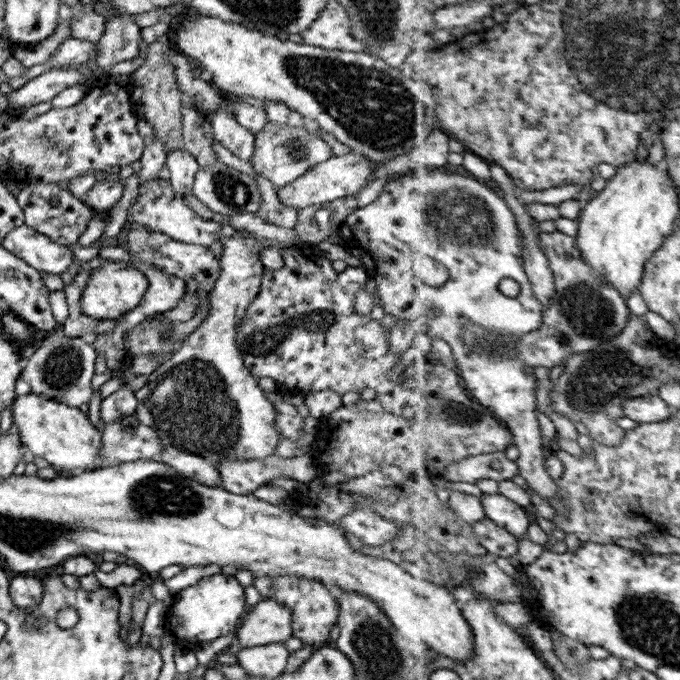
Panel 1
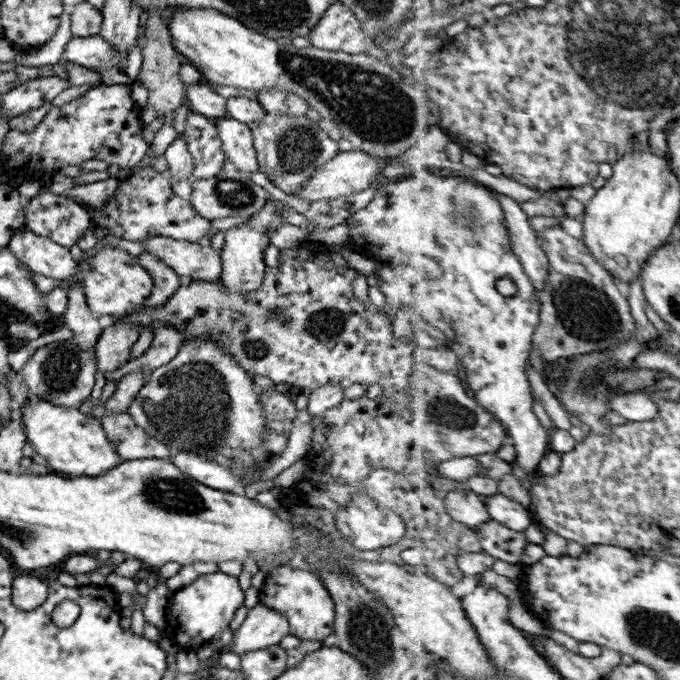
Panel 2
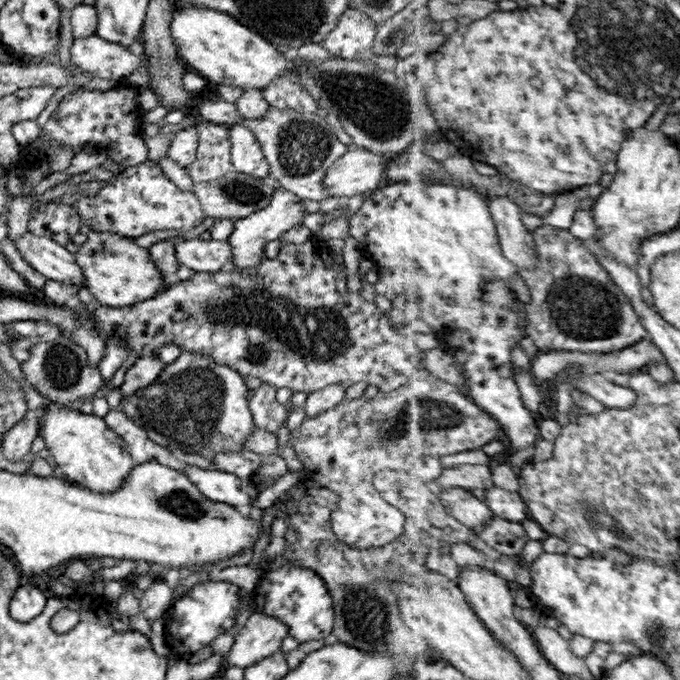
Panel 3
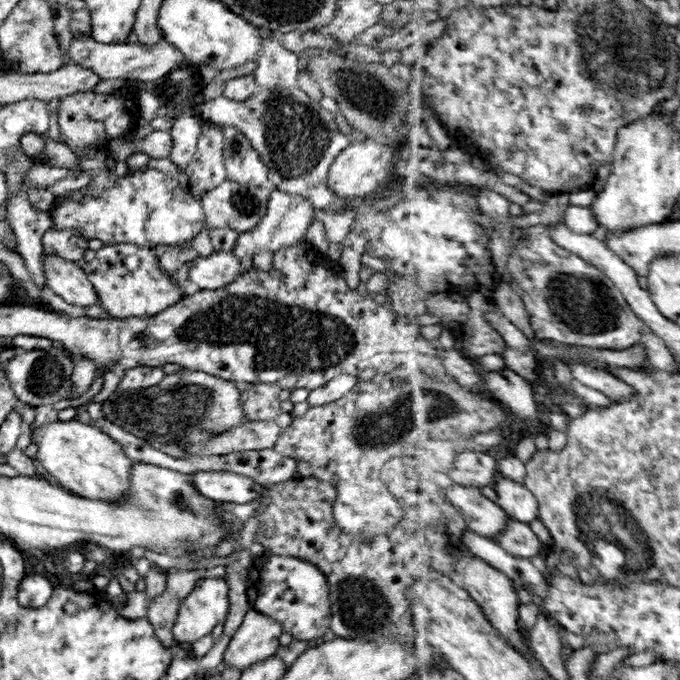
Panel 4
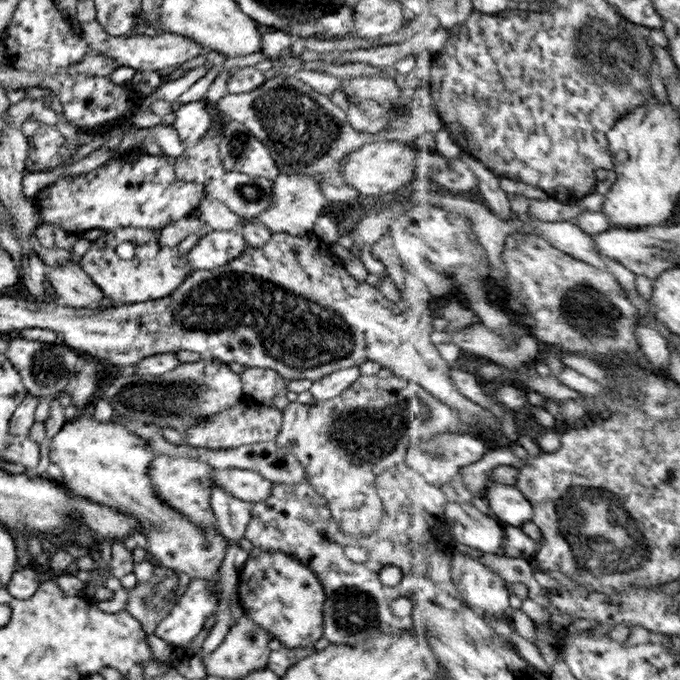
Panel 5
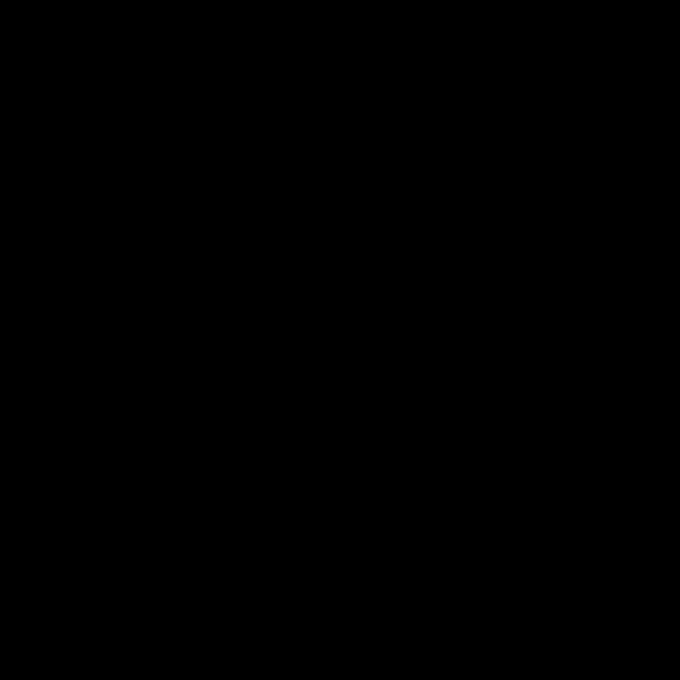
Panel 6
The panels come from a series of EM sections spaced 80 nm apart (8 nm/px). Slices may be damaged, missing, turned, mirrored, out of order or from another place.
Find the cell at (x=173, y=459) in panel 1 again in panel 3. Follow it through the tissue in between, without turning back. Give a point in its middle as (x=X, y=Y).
(x=222, y=489)

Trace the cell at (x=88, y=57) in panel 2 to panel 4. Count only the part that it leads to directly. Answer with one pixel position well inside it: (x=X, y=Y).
(x=122, y=61)

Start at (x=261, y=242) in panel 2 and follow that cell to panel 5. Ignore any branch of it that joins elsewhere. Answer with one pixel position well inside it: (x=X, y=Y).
(x=295, y=201)

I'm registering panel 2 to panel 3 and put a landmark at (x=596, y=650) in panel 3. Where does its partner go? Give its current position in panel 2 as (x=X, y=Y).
(x=594, y=651)

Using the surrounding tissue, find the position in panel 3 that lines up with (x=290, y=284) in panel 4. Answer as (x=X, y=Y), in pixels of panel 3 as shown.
(x=292, y=271)

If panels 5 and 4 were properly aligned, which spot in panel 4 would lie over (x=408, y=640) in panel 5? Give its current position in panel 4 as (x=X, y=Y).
(x=411, y=626)

